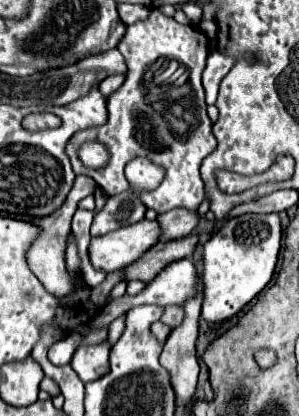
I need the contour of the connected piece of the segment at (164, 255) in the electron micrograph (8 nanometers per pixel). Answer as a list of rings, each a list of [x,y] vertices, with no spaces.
[[[187,235],[179,241],[167,241],[167,243],[159,243],[155,245],[151,251],[143,253],[143,257],[139,257],[135,263],[131,263],[129,267],[123,269],[123,281],[133,281],[139,279],[143,283],[151,281],[165,265],[183,259],[183,257],[191,257],[197,245],[197,235]]]

